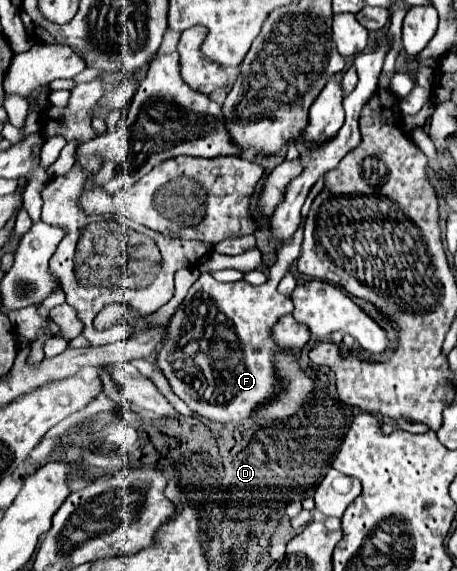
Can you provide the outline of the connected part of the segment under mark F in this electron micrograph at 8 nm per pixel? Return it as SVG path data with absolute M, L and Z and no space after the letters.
M299 230L295 242L281 250L279 262L271 268L269 280L261 286L251 286L245 280L221 284L211 274L203 272L189 288L169 324L169 334L161 346L157 364L173 392L195 414L215 422L239 424L247 420L257 406L275 396L273 352L281 348L269 338L269 326L293 310L291 298L279 294L277 284L285 274L285 268L297 260L301 240L303 234Z

